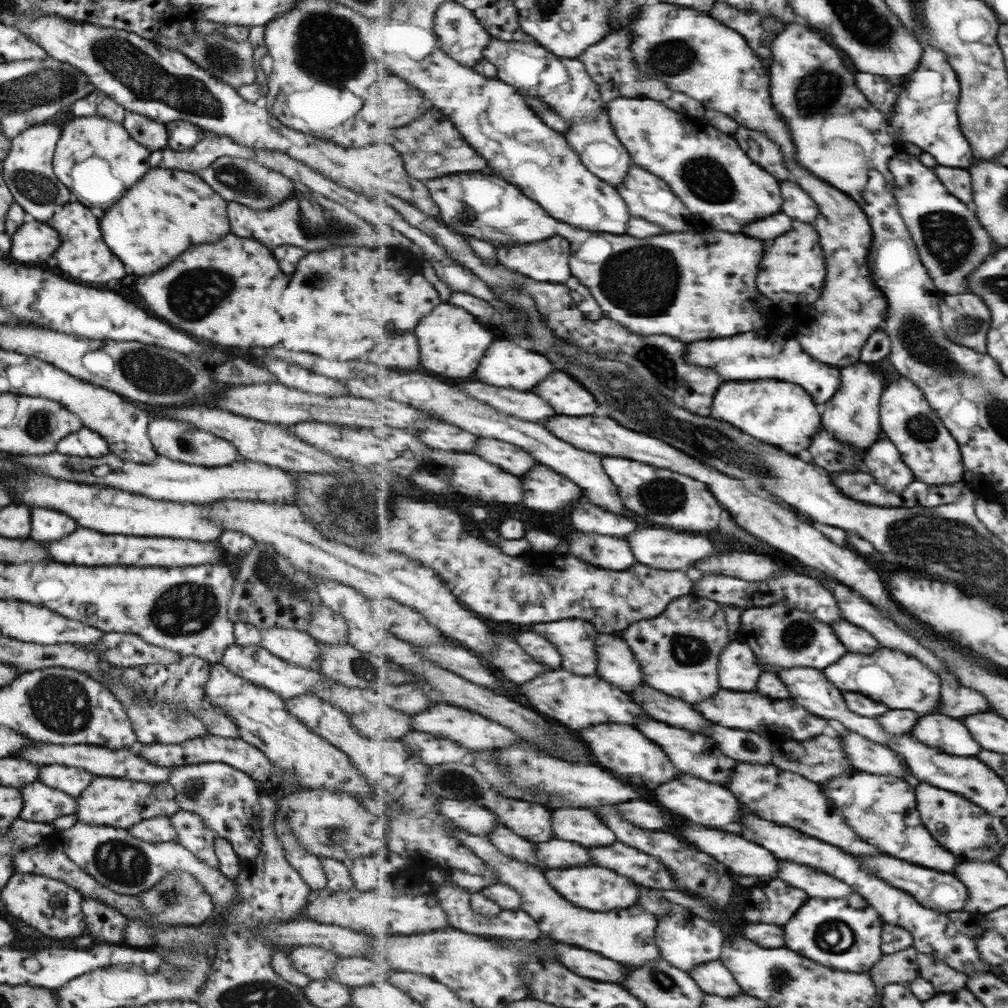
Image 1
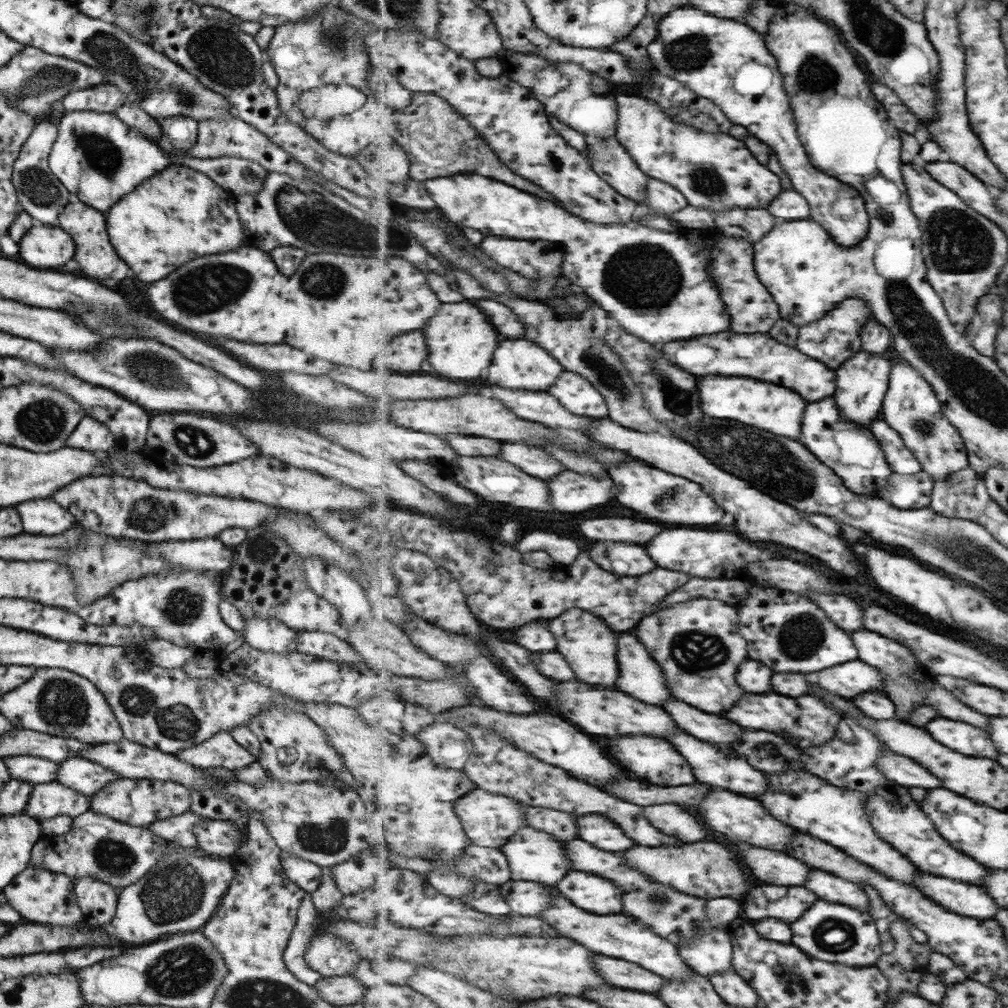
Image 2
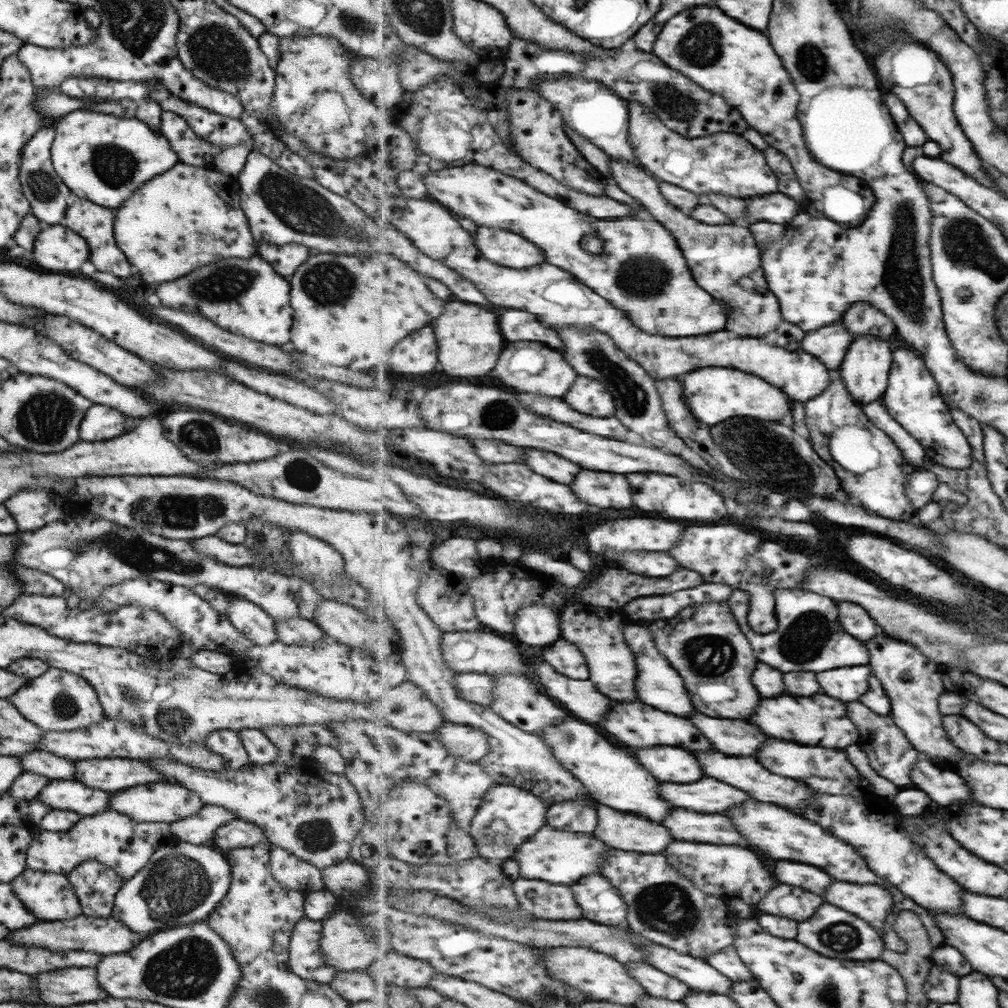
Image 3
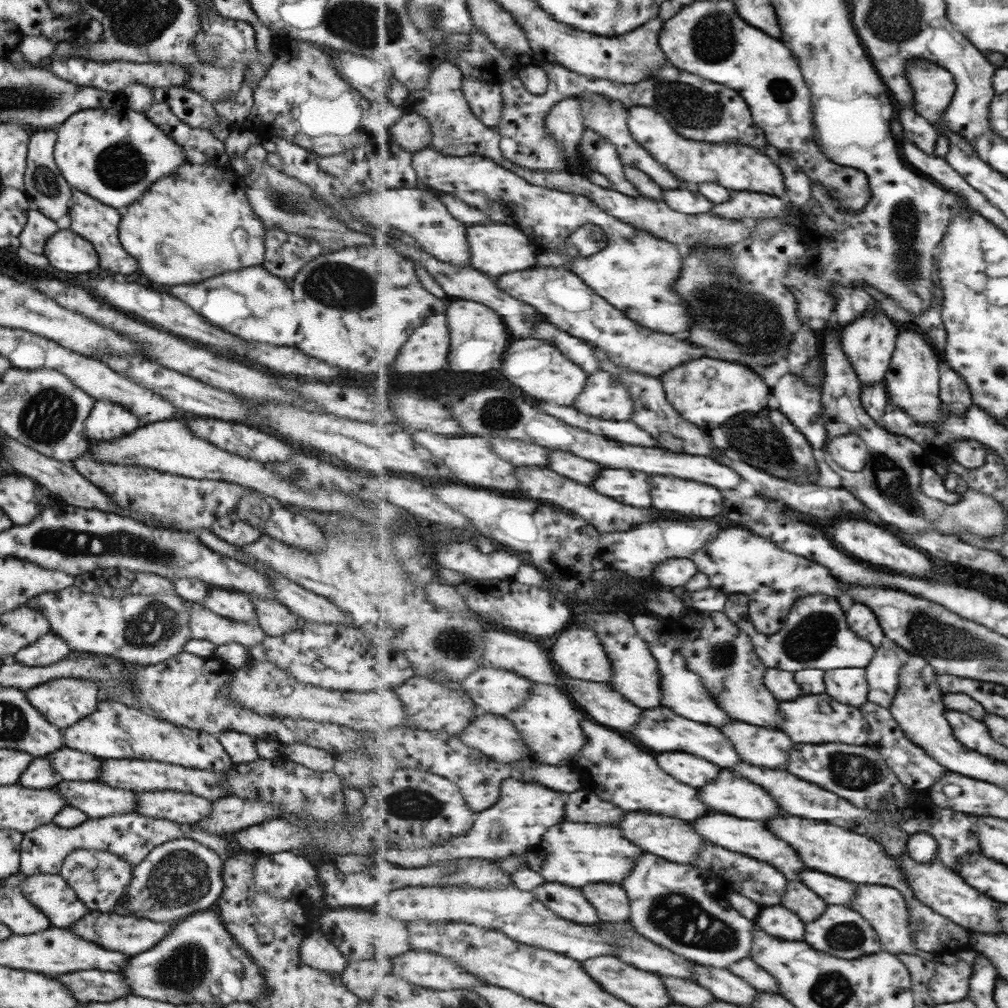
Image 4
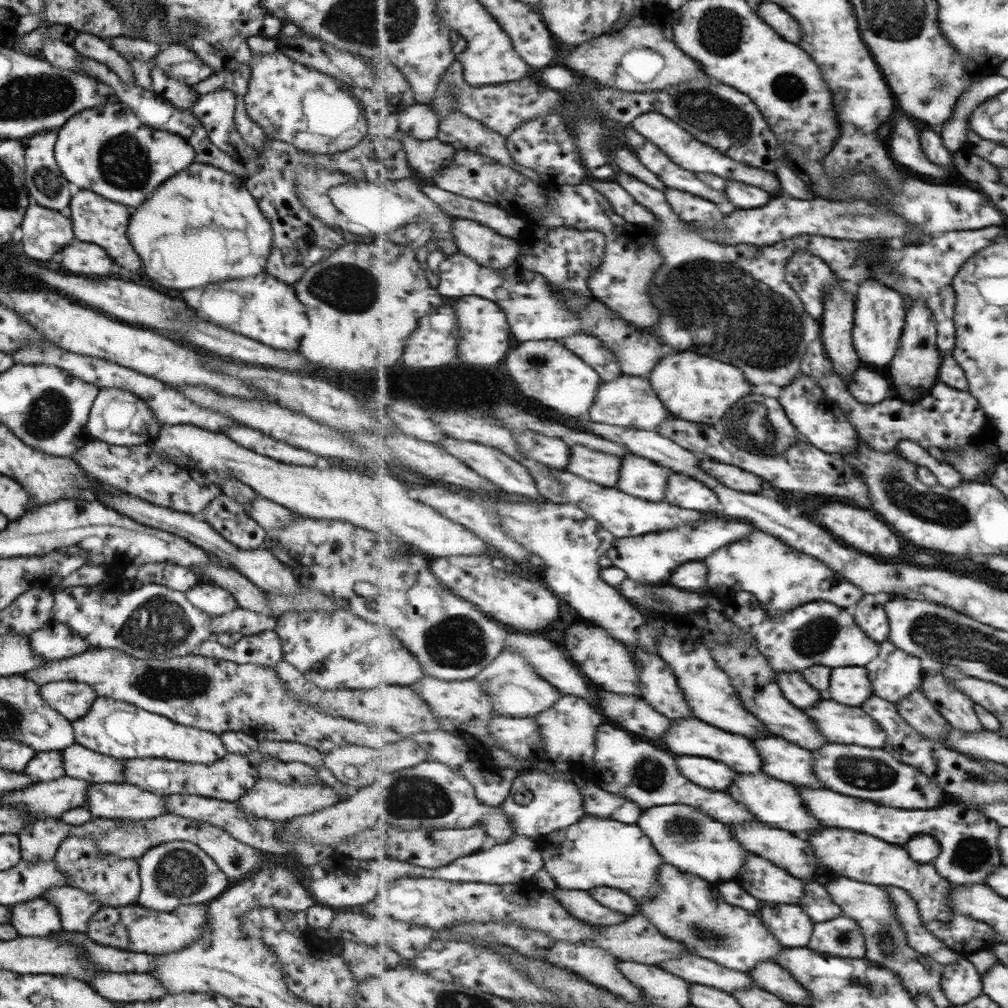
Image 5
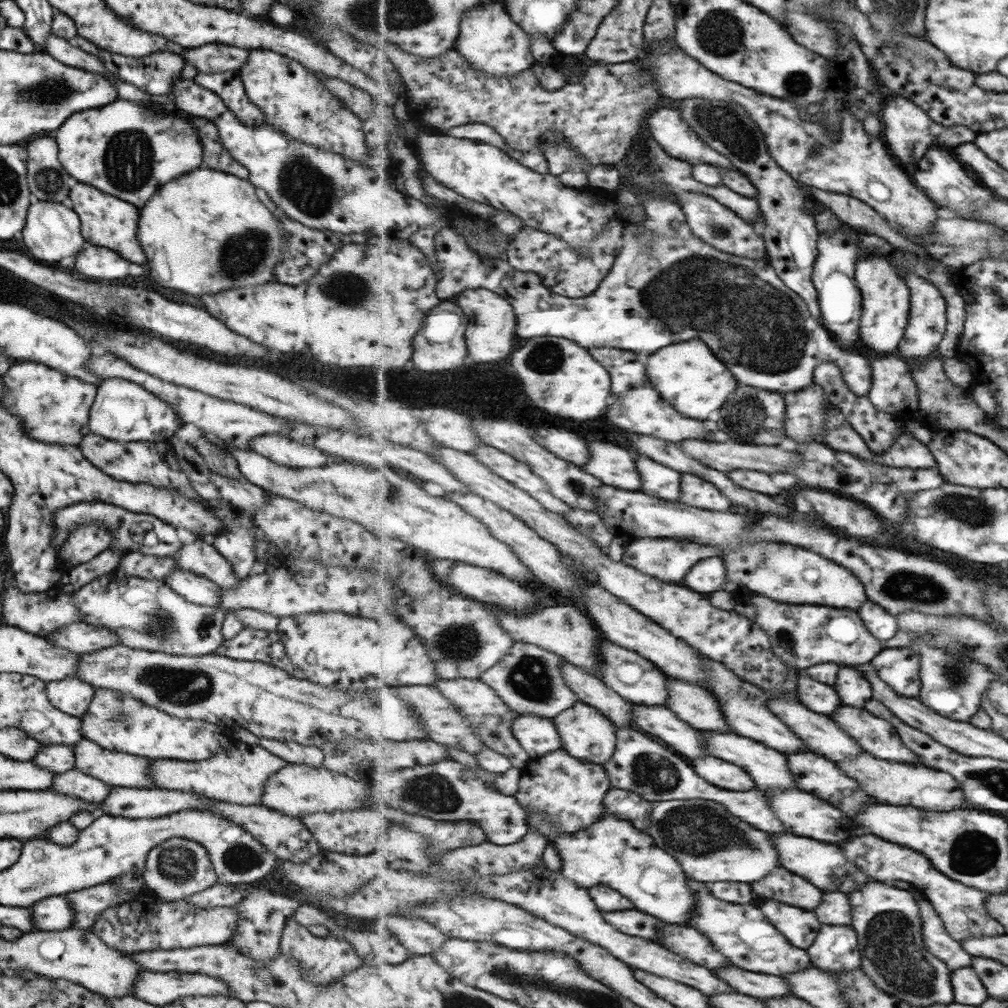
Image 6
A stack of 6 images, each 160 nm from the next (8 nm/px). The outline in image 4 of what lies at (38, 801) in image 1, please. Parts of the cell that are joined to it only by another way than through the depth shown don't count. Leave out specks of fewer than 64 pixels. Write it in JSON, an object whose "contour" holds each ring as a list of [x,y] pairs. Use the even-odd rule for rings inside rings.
{"contour":[[[61,782],[55,786],[65,804],[83,811],[88,818],[134,812],[133,792],[109,788],[99,782]]]}

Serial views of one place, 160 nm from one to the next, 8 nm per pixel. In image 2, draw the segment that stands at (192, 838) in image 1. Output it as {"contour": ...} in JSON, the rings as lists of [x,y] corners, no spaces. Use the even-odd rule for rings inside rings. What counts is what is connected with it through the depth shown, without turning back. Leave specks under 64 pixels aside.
{"contour":[[[201,819],[192,833],[196,847],[207,856],[229,858],[239,848],[240,830],[228,820]]]}

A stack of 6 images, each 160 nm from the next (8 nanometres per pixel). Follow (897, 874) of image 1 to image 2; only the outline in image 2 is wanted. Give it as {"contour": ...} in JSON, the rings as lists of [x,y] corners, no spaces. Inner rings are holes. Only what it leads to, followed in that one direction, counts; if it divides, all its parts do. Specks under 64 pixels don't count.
{"contour":[[[923,872],[918,884],[920,892],[925,897],[942,905],[948,911],[981,920],[991,920],[1001,912],[1001,906],[997,905],[991,896],[987,896],[986,890],[981,886],[941,878],[928,872]]]}

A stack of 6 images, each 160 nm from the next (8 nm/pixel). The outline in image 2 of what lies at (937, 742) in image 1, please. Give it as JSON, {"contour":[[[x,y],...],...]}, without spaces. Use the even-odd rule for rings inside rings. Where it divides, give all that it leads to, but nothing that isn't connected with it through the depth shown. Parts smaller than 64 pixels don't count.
{"contour":[[[947,718],[934,719],[925,726],[925,729],[933,735],[937,742],[961,754],[967,754],[967,756],[996,760],[997,756],[1003,754],[983,728],[975,728],[967,722],[955,722]]]}

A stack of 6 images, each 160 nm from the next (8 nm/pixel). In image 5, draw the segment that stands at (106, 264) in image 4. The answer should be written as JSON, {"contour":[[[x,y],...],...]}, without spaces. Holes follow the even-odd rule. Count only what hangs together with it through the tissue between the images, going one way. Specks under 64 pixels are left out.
{"contour":[[[73,189],[68,207],[70,209],[71,228],[73,228],[75,238],[79,238],[81,242],[91,242],[91,244],[95,242],[97,246],[101,246],[117,268],[137,270],[141,266],[137,254],[133,252],[133,248],[129,246],[129,242],[125,238],[125,226],[129,220],[129,210],[124,204],[109,202],[109,200],[105,200],[102,196],[89,190]]]}

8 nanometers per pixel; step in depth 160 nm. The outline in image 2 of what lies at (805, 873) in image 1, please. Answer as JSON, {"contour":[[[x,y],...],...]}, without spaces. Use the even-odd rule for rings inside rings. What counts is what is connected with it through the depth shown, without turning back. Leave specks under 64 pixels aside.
{"contour":[[[815,870],[815,876],[809,878],[809,884],[805,884],[811,892],[817,892],[819,898],[839,904],[849,904],[849,907],[860,909],[863,912],[870,912],[871,901],[869,894],[861,886],[847,882],[839,876],[833,876],[829,872]]]}

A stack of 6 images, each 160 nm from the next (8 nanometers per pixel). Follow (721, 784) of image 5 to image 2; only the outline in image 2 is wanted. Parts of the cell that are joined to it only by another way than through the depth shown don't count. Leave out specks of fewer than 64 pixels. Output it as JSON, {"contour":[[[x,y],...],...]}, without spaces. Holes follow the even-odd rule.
{"contour":[[[615,736],[611,738],[611,754],[619,760],[621,766],[625,766],[635,776],[649,780],[659,786],[683,786],[683,784],[695,784],[695,774],[689,766],[689,762],[675,750],[673,744],[651,738],[651,736]]]}

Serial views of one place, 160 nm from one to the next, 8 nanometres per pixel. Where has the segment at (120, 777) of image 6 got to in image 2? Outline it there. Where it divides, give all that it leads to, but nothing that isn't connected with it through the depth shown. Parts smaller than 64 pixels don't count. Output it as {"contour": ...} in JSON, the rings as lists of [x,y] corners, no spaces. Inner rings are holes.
{"contour":[[[8,756],[1,758],[11,780],[21,780],[33,785],[51,782],[55,778],[57,764],[37,756]]]}

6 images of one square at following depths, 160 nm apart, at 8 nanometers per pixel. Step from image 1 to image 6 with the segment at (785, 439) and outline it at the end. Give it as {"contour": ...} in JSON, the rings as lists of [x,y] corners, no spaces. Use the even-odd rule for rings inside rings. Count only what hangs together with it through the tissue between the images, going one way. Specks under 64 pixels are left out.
{"contour":[[[701,340],[662,348],[661,352],[655,352],[649,358],[646,367],[649,381],[659,394],[689,418],[707,420],[737,390],[737,378],[717,356],[713,356],[711,348]]]}

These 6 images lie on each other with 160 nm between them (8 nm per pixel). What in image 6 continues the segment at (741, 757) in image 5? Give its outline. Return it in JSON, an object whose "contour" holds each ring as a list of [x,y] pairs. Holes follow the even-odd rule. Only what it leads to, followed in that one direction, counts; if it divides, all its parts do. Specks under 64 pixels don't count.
{"contour":[[[711,731],[702,732],[702,734],[705,734],[705,738],[707,738],[705,748],[711,756],[723,758],[723,760],[729,760],[733,764],[740,765],[741,768],[745,769],[745,772],[755,778],[760,790],[768,791],[771,788],[787,790],[798,787],[796,776],[794,776],[789,766],[788,757],[776,748],[771,748],[761,741],[739,736],[739,734],[733,732]]]}

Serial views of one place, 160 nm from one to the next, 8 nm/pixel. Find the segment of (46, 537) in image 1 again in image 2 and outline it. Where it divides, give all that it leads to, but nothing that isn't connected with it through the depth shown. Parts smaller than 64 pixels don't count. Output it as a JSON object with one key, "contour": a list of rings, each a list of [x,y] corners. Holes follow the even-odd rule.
{"contour":[[[52,497],[27,500],[15,508],[21,516],[23,532],[27,534],[56,535],[74,523],[73,515],[61,508]]]}

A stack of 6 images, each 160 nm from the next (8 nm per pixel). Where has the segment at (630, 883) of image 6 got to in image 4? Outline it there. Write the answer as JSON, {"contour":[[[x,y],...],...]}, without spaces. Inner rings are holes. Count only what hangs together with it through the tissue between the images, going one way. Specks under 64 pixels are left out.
{"contour":[[[565,820],[565,822],[551,827],[543,836],[543,840],[530,846],[525,853],[530,869],[538,872],[545,881],[558,882],[582,890],[593,883],[623,885],[624,880],[632,874],[632,870],[639,863],[640,856],[647,852],[639,844],[635,844],[624,836],[624,832],[617,828],[615,823],[583,824]]]}

